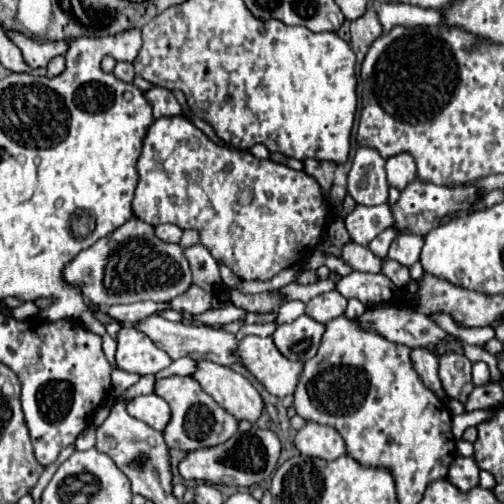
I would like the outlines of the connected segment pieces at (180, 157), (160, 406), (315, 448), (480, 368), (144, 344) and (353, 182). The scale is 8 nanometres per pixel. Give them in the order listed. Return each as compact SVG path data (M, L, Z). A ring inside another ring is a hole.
M184 116L154 120L144 138L138 176L140 180L132 202L136 218L150 226L170 222L180 230L198 230L200 244L208 248L214 260L226 264L242 280L270 280L278 272L300 264L302 258L308 258L320 246L332 220L332 206L310 174L272 160L254 158L244 150L222 148Z
M156 394L136 396L136 398L128 400L126 402L126 412L130 416L146 422L154 430L162 430L164 424L168 424L168 420L170 420L170 408L168 408L166 400L162 400Z
M308 422L302 430L298 430L296 448L304 456L322 458L328 462L346 454L346 444L342 436L334 428L316 422Z
M476 362L472 366L472 378L474 378L474 384L476 386L482 386L482 384L488 384L490 382L490 370L484 362Z
M122 328L118 334L118 350L116 364L118 368L134 374L156 374L170 364L170 356L160 352L152 340L140 336L134 328Z
M358 148L348 172L348 194L362 206L388 202L388 182L382 156L372 148Z

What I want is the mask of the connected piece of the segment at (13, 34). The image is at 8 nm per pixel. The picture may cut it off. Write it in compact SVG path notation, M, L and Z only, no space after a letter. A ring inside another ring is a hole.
M8 30L6 36L20 48L26 64L30 68L46 68L46 64L60 54L66 54L70 44L66 40L58 40L58 42L38 42L34 38L24 36L18 30Z

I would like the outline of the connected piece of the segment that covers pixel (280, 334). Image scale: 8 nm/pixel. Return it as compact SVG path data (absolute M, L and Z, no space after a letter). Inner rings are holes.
M304 314L290 324L280 324L272 334L272 340L288 360L306 362L316 354L322 334L324 334L324 324Z

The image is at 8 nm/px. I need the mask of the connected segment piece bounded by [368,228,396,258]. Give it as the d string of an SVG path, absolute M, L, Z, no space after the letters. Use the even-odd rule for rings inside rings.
M388 228L388 230L384 230L384 232L380 232L372 242L370 242L370 250L376 254L376 256L380 256L380 258L386 258L386 254L388 254L388 248L390 248L390 242L394 240L394 236L396 236L396 230L392 230L392 228Z

